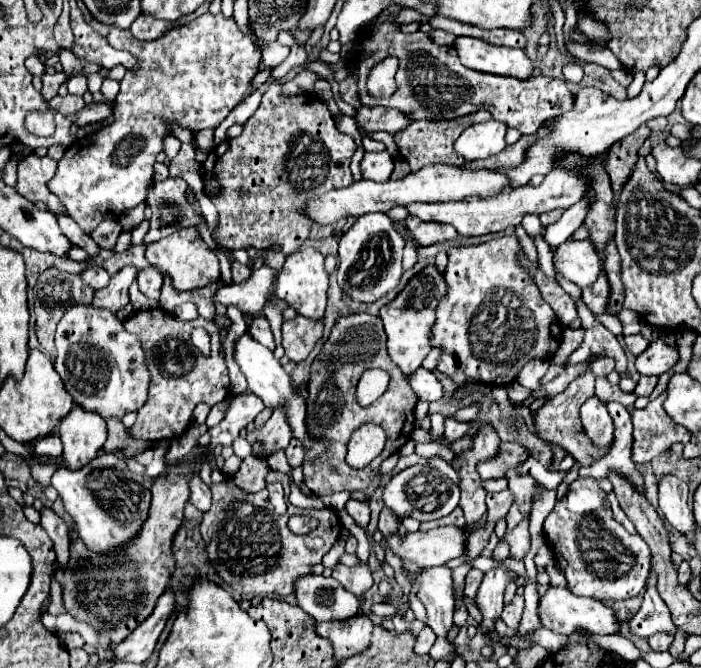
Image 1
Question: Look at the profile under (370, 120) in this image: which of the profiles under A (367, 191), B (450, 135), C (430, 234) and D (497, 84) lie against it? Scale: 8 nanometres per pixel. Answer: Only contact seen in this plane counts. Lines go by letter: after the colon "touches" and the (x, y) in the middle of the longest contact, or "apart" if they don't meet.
A: apart
B: touches (402, 128)
C: apart
D: touches (389, 107)

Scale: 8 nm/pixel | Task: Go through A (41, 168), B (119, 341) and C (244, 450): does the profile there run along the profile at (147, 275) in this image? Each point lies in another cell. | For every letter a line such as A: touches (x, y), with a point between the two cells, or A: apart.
A: apart
B: apart
C: apart

